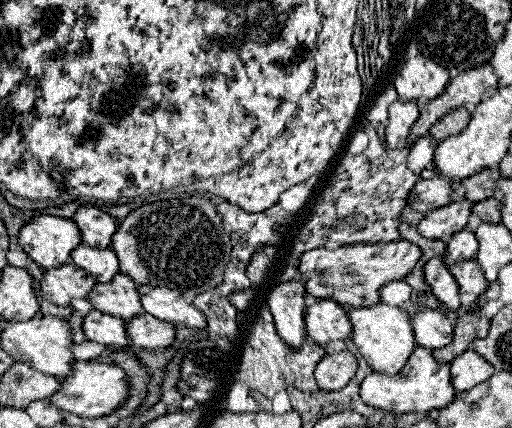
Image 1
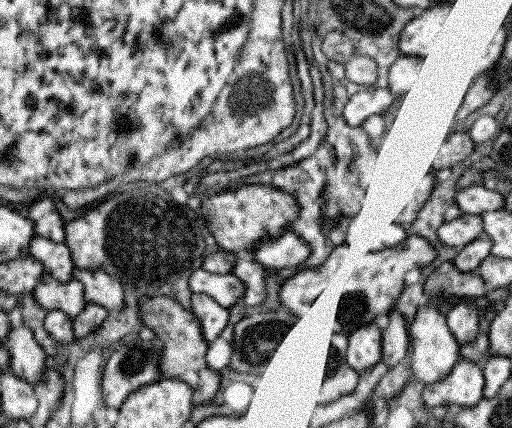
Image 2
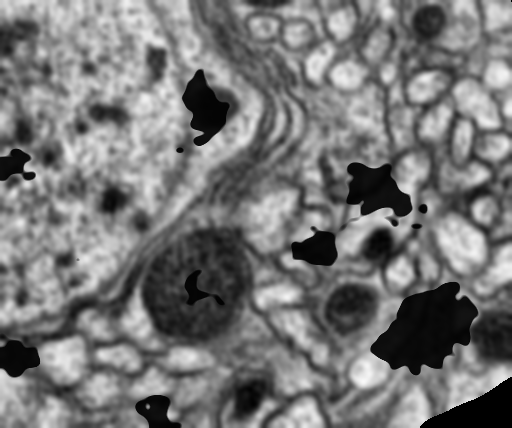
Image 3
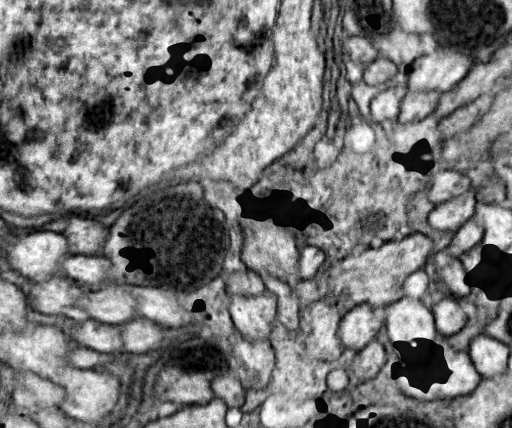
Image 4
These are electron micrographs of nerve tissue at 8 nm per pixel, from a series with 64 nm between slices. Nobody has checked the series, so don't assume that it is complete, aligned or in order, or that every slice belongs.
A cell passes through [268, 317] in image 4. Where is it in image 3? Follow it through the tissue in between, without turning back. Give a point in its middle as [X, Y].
[289, 290]

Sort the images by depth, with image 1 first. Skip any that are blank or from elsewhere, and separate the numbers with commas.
1, 4, 3, 2

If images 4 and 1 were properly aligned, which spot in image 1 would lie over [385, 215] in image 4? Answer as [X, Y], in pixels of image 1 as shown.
[366, 217]

